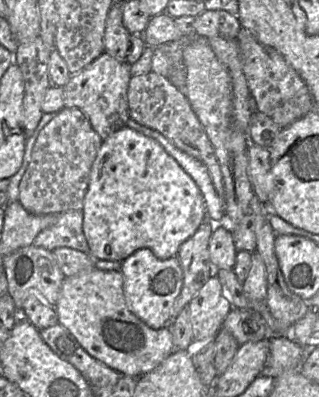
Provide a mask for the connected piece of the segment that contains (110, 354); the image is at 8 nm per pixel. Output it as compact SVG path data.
M95 266L74 276L65 276L55 310L58 323L76 338L90 356L113 370L140 378L160 365L175 350L175 346L170 326L152 329L129 310L123 283L124 277L120 270L106 271Z

